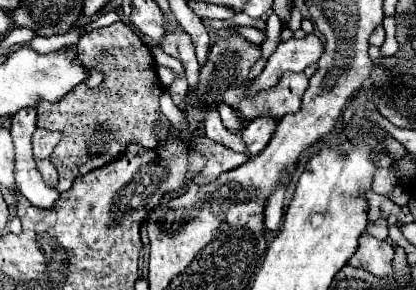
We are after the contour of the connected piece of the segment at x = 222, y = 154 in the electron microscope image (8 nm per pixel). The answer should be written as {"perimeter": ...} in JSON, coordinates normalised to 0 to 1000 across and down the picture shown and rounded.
{"perimeter":[[[498,469],[469,476],[469,497],[474,497],[474,524],[498,545],[493,586],[464,614],[464,628],[478,641],[512,628],[531,593],[546,593],[594,555],[587,531],[541,510],[536,497],[522,497],[522,490],[502,483]]]}

